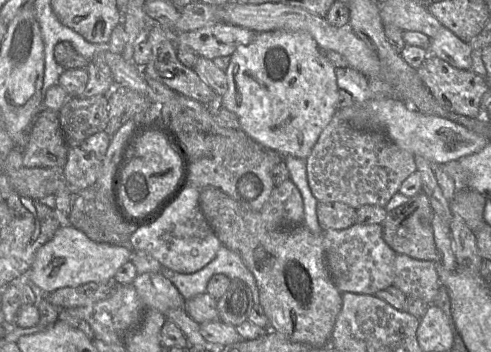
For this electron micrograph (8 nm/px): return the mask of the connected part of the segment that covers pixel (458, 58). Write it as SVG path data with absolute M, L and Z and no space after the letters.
M444 26L431 38L429 52L455 68L471 70L473 49Z

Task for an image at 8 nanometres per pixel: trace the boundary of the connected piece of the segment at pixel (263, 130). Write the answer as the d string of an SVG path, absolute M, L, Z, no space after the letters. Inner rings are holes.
M282 30L257 33L248 45L236 48L226 70L227 91L220 97L222 107L234 113L240 129L261 146L282 156L307 159L321 132L337 111L338 85L335 67L321 53L313 37L306 32Z

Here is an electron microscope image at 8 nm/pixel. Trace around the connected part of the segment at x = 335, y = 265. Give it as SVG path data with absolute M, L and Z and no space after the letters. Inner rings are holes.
M356 223L347 229L324 231L323 246L331 279L341 294L352 292L375 295L393 285L394 259L397 253L384 241L381 224Z

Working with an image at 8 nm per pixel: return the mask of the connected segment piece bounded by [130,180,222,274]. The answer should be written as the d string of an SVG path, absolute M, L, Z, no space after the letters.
M187 181L179 198L153 224L135 229L130 237L132 251L152 255L163 267L182 274L199 271L216 256L221 242L208 224L199 204L200 189Z

